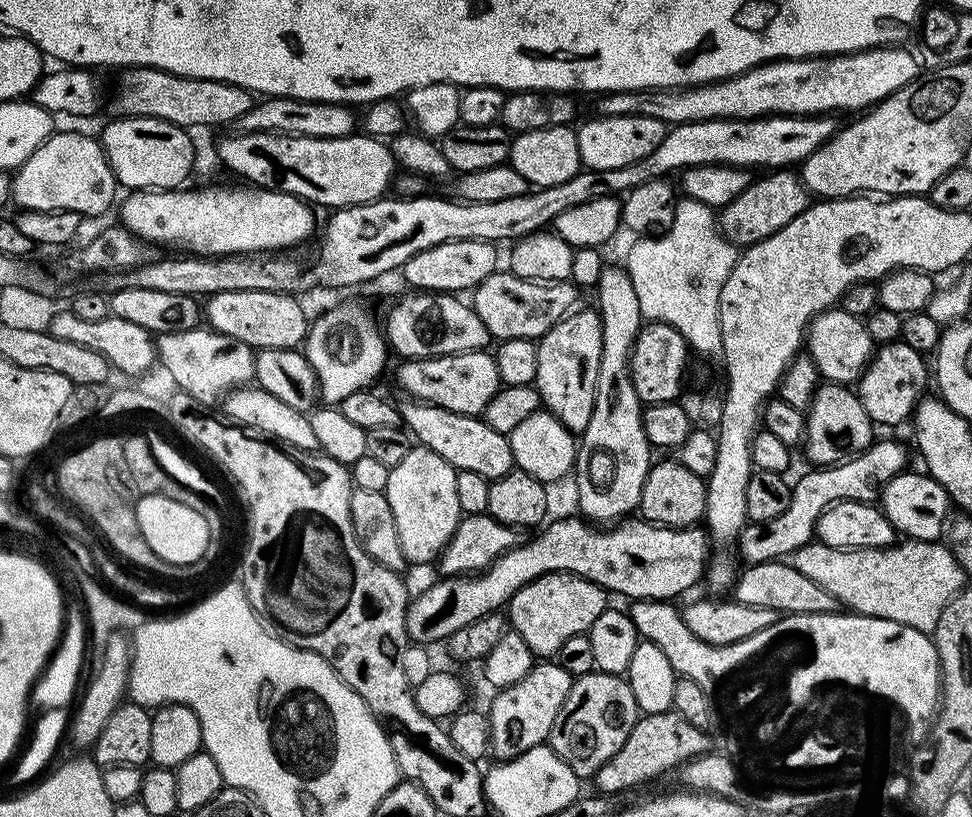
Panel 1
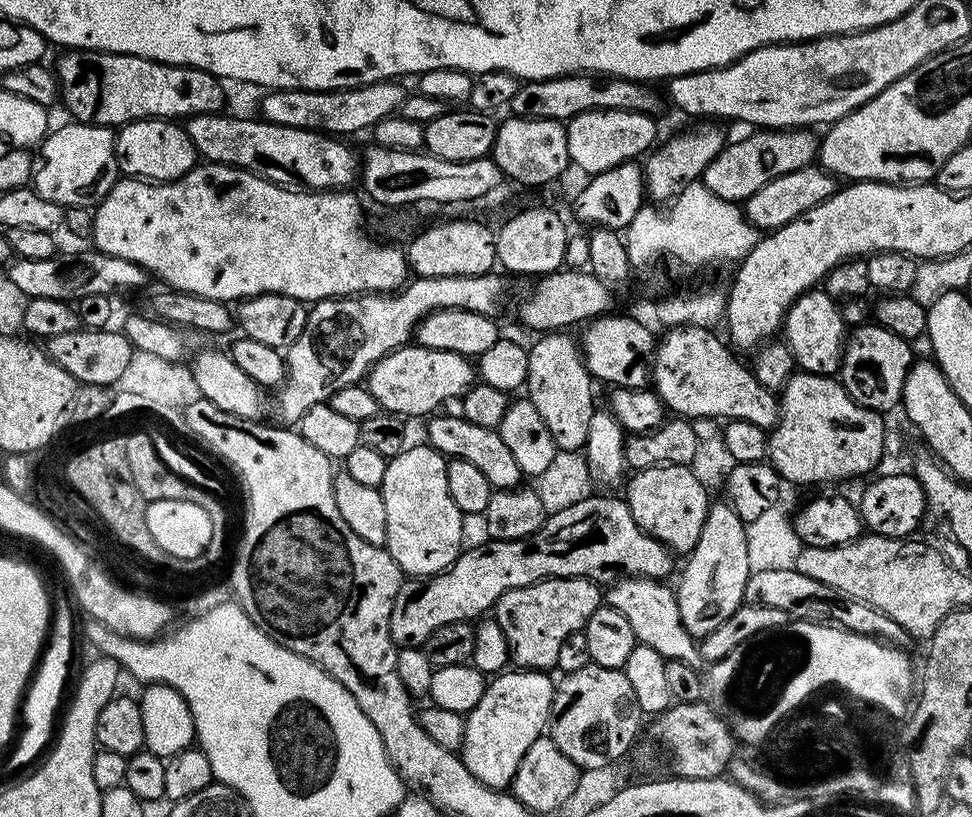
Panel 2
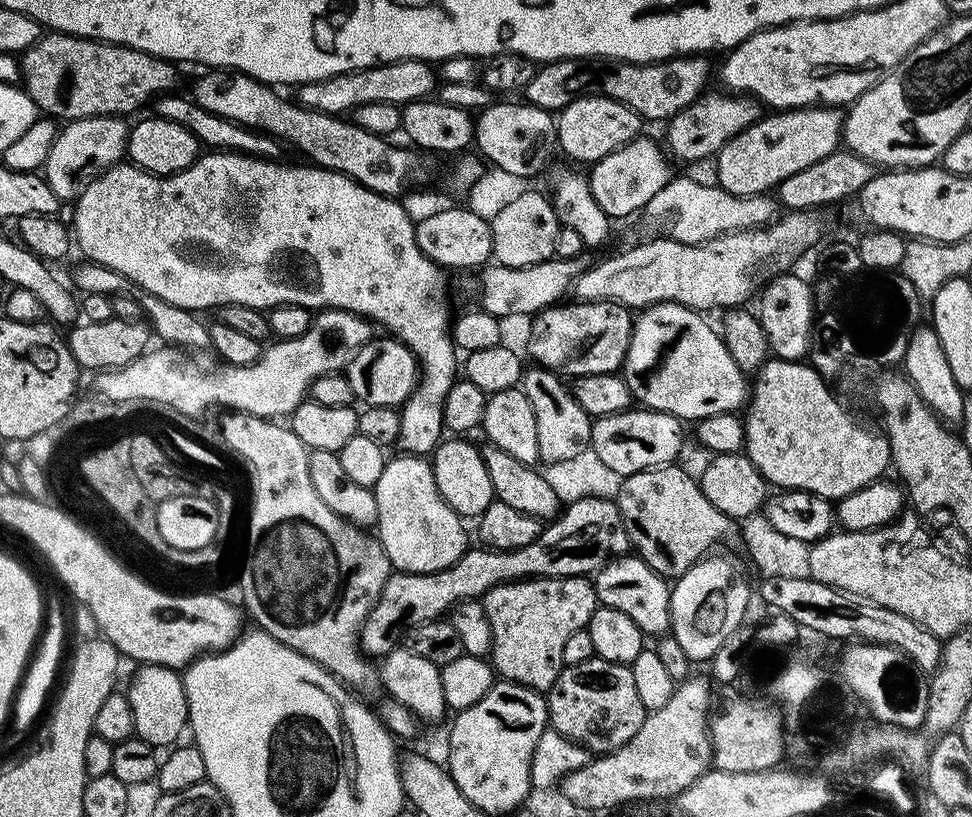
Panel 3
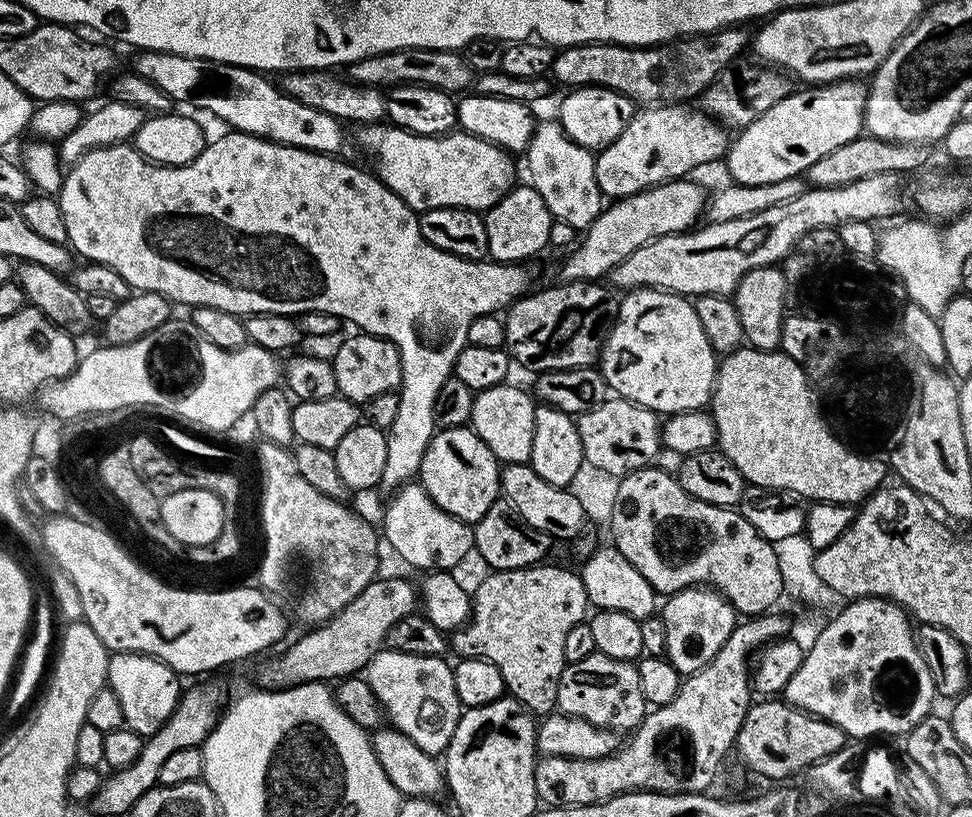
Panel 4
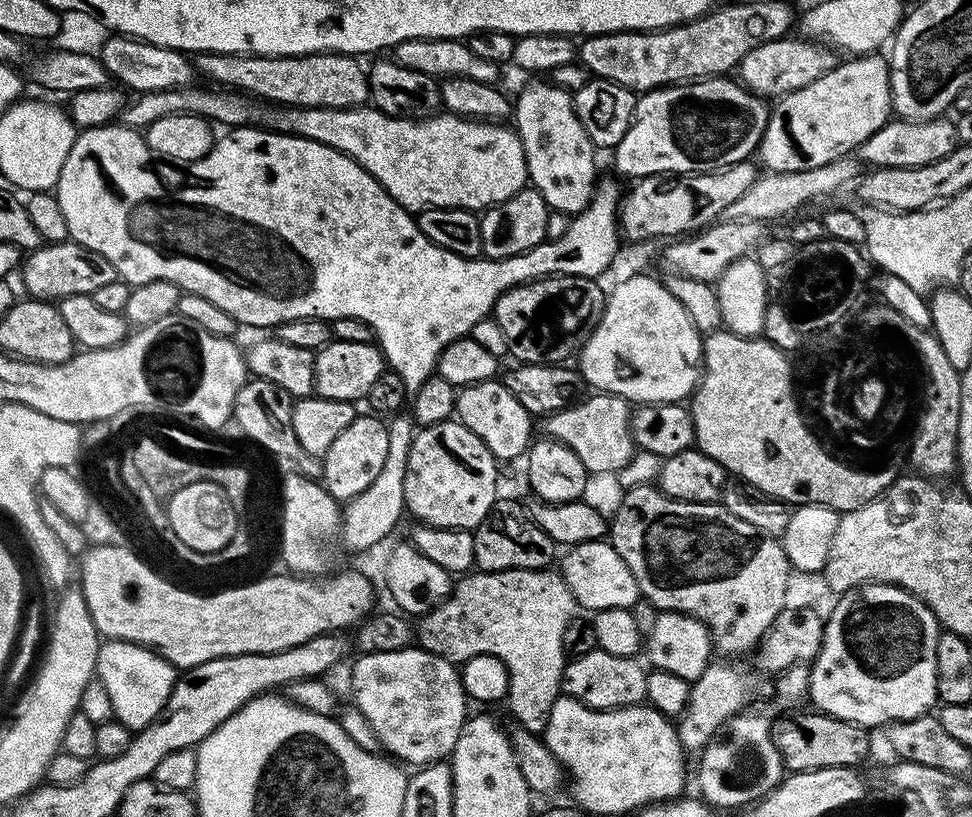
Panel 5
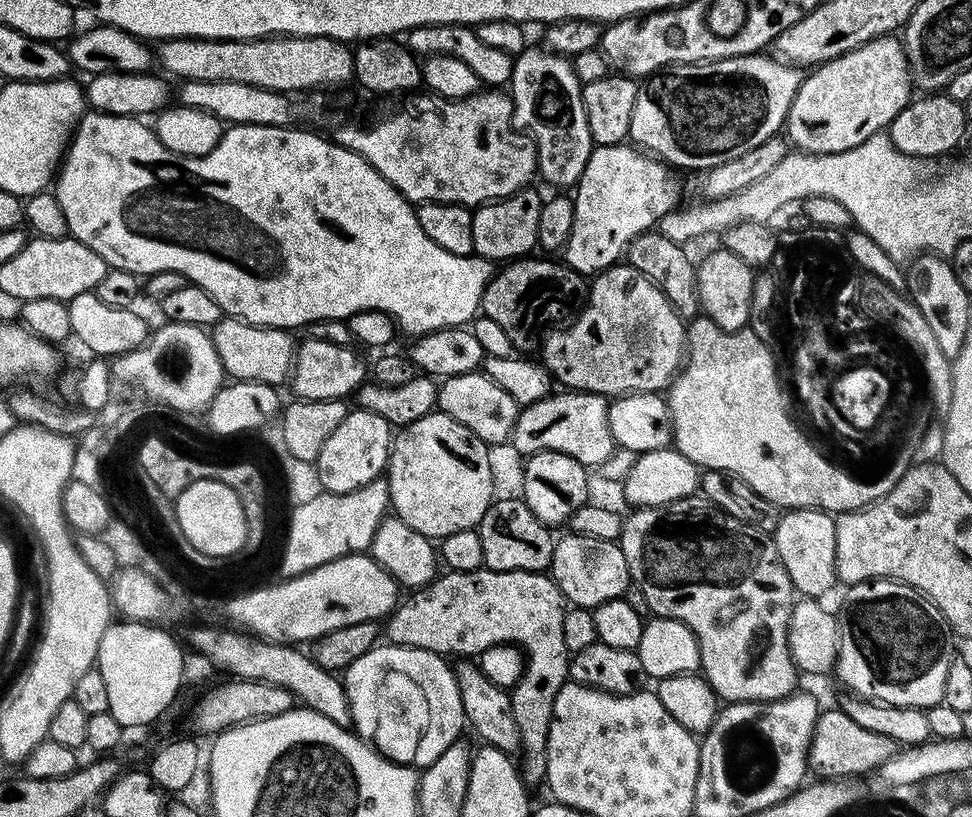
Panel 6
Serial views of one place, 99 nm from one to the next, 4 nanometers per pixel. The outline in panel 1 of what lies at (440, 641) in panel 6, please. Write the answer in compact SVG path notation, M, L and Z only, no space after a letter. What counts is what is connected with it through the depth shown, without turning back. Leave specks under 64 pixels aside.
M548 572L522 586L506 605L506 620L511 631L522 634L533 657L552 658L571 636L583 636L594 626L598 614L610 607L609 593L572 572Z

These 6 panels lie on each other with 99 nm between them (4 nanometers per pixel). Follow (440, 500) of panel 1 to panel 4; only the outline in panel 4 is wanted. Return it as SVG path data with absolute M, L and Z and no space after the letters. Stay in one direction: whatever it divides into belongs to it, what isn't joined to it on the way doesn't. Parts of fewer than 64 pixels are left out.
M409 482L395 489L392 501L384 512L382 536L412 568L420 570L456 570L456 567L474 552L473 525L446 514L434 503L418 482Z

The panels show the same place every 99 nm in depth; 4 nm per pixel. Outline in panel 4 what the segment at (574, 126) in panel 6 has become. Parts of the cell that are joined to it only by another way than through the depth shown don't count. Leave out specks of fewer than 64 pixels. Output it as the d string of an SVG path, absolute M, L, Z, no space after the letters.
M541 119L536 125L526 153L531 187L542 194L542 202L550 210L553 220L567 222L577 230L587 230L598 218L602 207L602 193L596 177L596 156L578 146L562 130L559 119Z

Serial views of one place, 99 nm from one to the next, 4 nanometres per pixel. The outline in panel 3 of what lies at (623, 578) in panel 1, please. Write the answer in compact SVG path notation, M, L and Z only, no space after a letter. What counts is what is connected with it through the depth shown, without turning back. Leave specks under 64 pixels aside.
M584 497L569 503L555 519L545 523L540 529L540 536L534 538L530 546L505 552L472 546L457 564L441 572L397 571L389 576L378 602L360 627L361 649L369 657L383 658L397 648L414 626L441 619L462 600L483 598L494 586L508 584L512 580L595 574L608 561L625 555L629 548L626 526L615 499Z

